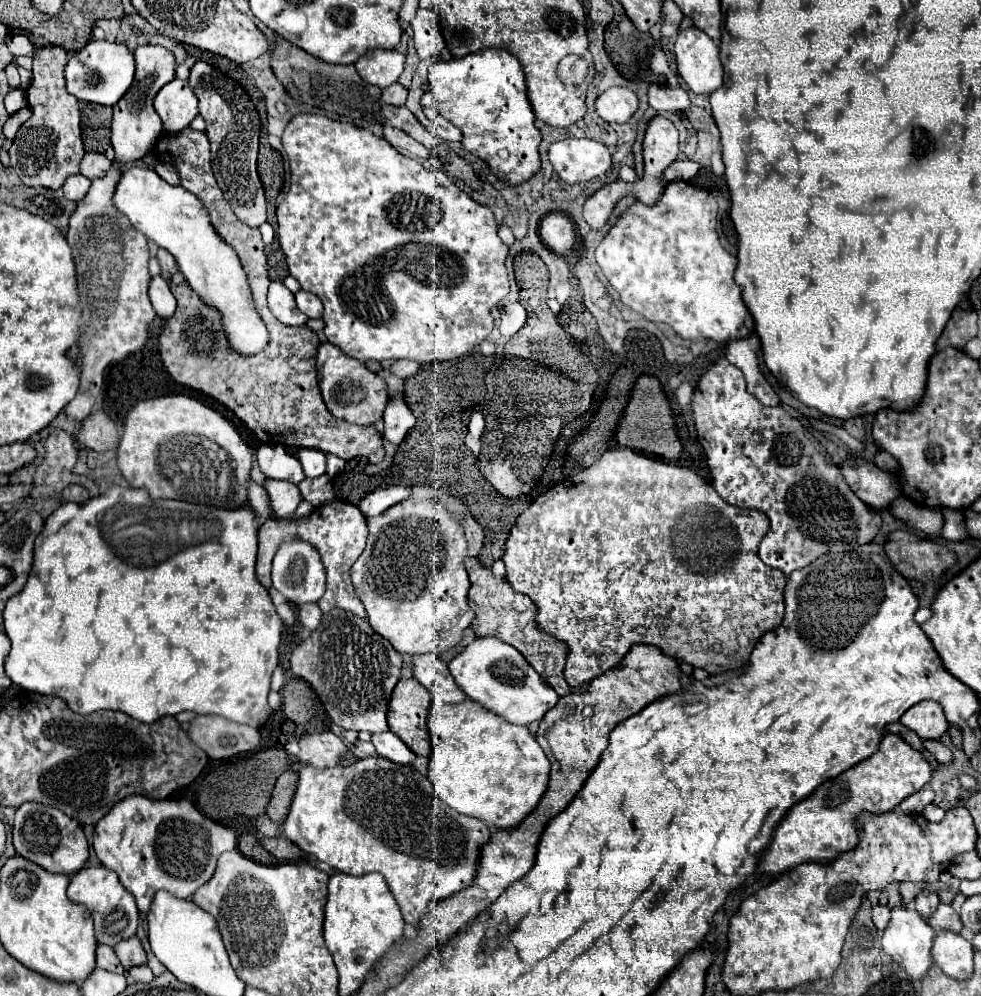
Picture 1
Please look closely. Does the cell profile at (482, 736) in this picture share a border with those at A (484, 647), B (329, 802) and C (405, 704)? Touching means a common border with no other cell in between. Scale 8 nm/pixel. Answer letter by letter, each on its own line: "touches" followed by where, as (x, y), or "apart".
A: touches (496, 713)
B: touches (460, 812)
C: touches (431, 745)

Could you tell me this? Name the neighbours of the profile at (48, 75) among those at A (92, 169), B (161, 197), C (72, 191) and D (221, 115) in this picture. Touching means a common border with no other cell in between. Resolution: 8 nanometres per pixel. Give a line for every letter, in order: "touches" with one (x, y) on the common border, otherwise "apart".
A: touches (80, 160)
B: apart
C: touches (67, 178)
D: apart

